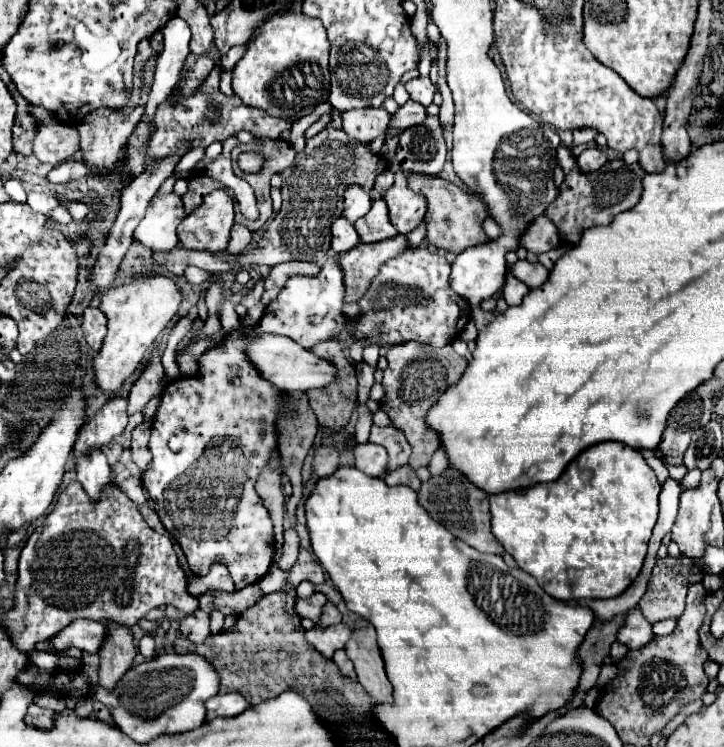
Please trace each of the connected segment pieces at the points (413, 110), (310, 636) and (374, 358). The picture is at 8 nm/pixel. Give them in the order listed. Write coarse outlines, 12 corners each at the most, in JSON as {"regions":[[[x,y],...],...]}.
{"regions":[[[414,101],[390,115],[390,137],[426,119],[426,107]],[[346,623],[314,625],[306,639],[328,659],[344,649]],[[371,344],[364,349],[363,360],[374,369],[381,347]]]}

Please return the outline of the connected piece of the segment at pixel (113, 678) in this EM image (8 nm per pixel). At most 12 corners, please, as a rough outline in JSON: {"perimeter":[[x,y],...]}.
{"perimeter":[[108,623],[98,685],[112,689],[134,663],[132,631]]}

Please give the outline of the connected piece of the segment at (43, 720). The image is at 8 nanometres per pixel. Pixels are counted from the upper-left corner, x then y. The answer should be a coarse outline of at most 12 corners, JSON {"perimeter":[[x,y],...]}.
{"perimeter":[[30,705],[26,723],[50,729],[54,711]]}

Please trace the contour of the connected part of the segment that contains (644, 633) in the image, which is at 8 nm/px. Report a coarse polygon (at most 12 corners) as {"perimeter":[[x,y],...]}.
{"perimeter":[[630,609],[618,641],[630,649],[654,641],[640,609]]}

